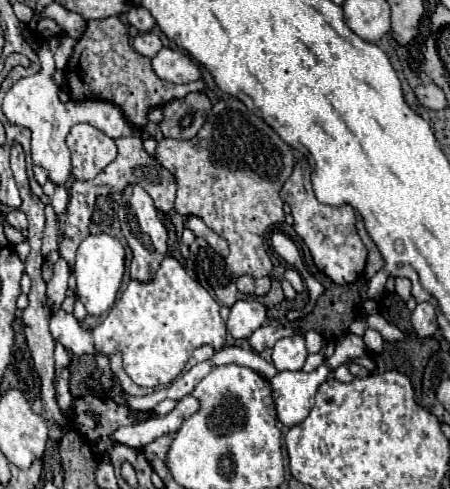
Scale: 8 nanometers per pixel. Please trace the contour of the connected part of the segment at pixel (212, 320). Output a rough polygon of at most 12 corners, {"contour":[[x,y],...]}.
{"contour":[[174,257],[130,281],[90,333],[62,309],[76,355],[122,351],[136,385],[170,385],[194,349],[224,347],[212,295]]}

